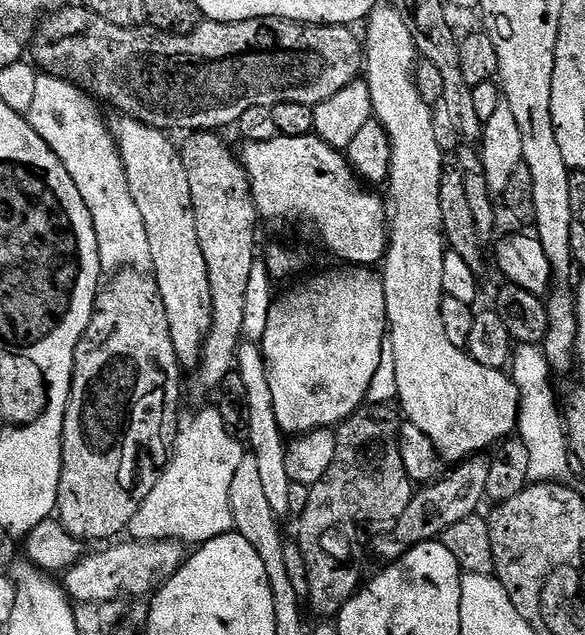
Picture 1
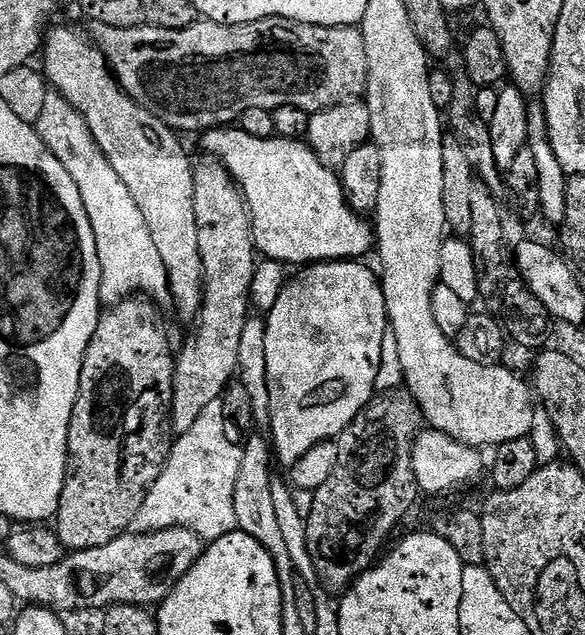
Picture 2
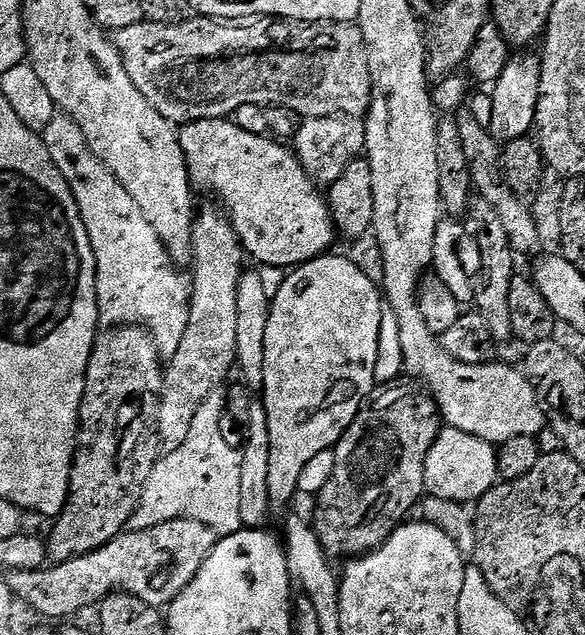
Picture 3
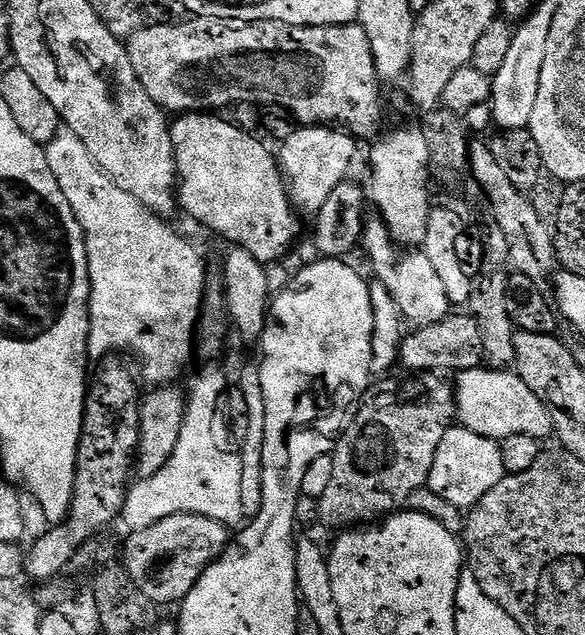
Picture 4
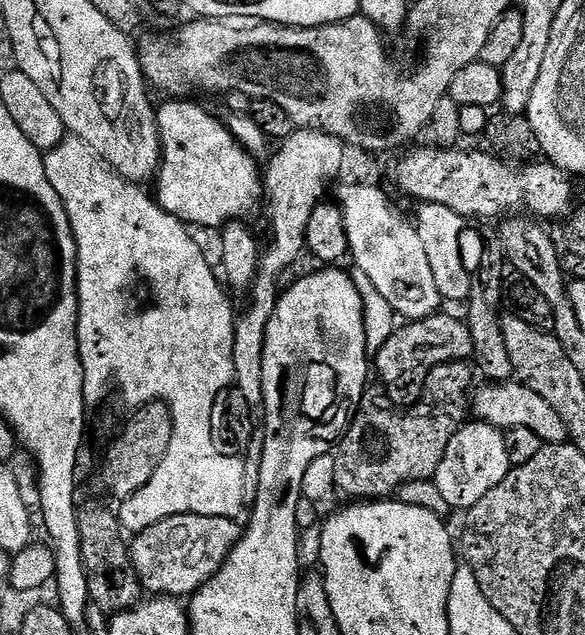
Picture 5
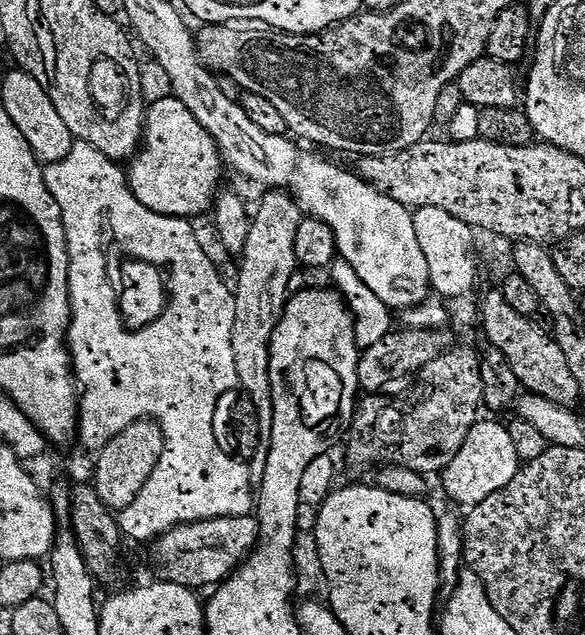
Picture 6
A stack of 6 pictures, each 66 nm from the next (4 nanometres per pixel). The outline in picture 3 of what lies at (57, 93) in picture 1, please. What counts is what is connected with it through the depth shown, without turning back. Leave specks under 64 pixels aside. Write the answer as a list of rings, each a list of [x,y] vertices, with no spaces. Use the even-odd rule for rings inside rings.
[[[63,114],[53,117],[44,128],[42,139],[54,166],[58,166],[78,202],[94,250],[101,325],[146,326],[161,357],[172,357],[182,343],[182,334],[186,334],[192,301],[192,290],[172,290],[172,284],[192,288],[191,279],[180,273],[183,271],[170,258],[158,234],[154,234],[154,226],[138,210],[138,202],[126,194],[112,171],[92,153],[82,130],[70,117]]]

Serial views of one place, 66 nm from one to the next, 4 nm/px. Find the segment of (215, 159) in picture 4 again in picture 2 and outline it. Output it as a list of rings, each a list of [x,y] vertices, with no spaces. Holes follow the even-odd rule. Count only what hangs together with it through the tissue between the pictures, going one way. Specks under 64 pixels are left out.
[[[239,126],[210,128],[203,133],[204,148],[209,157],[218,158],[232,179],[240,185],[240,193],[252,220],[252,243],[261,257],[277,260],[284,266],[300,264],[311,266],[329,260],[355,260],[364,258],[374,248],[374,228],[363,215],[348,205],[340,177],[329,165],[323,164],[303,139],[282,140],[276,136],[254,138]]]

